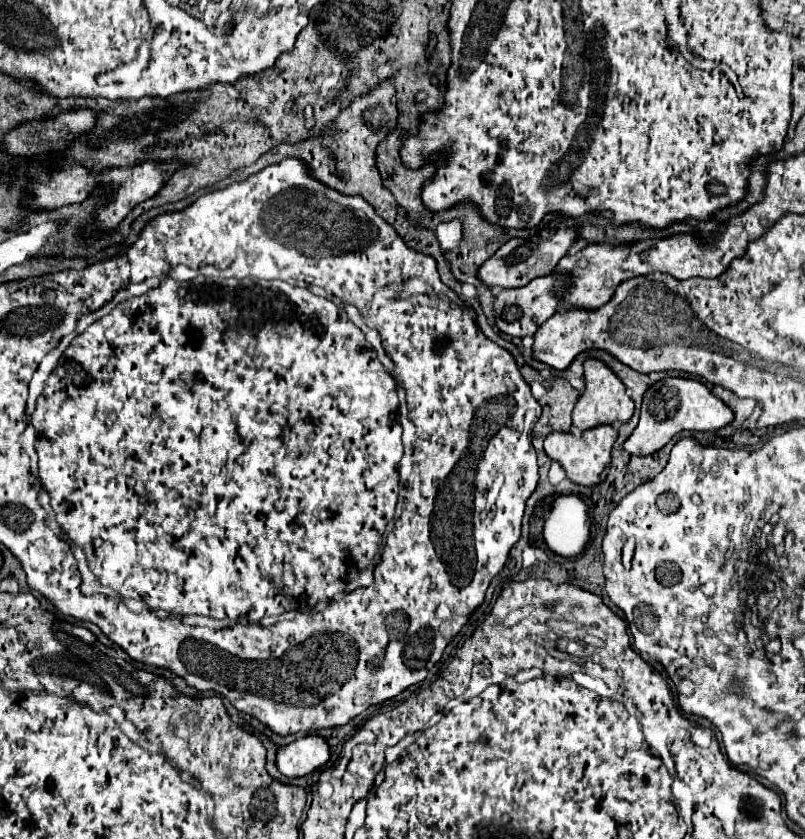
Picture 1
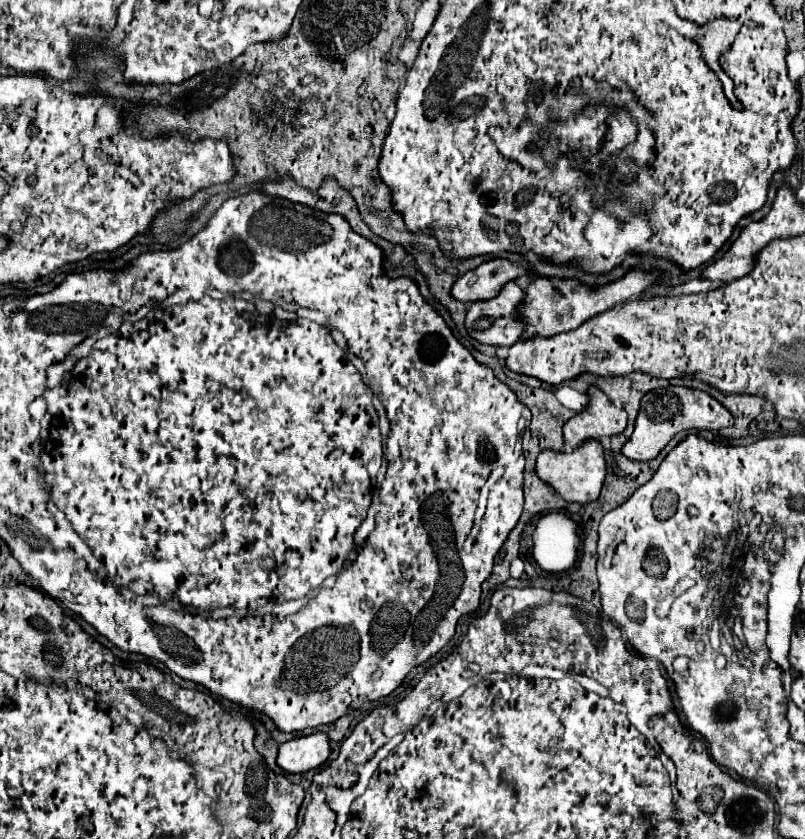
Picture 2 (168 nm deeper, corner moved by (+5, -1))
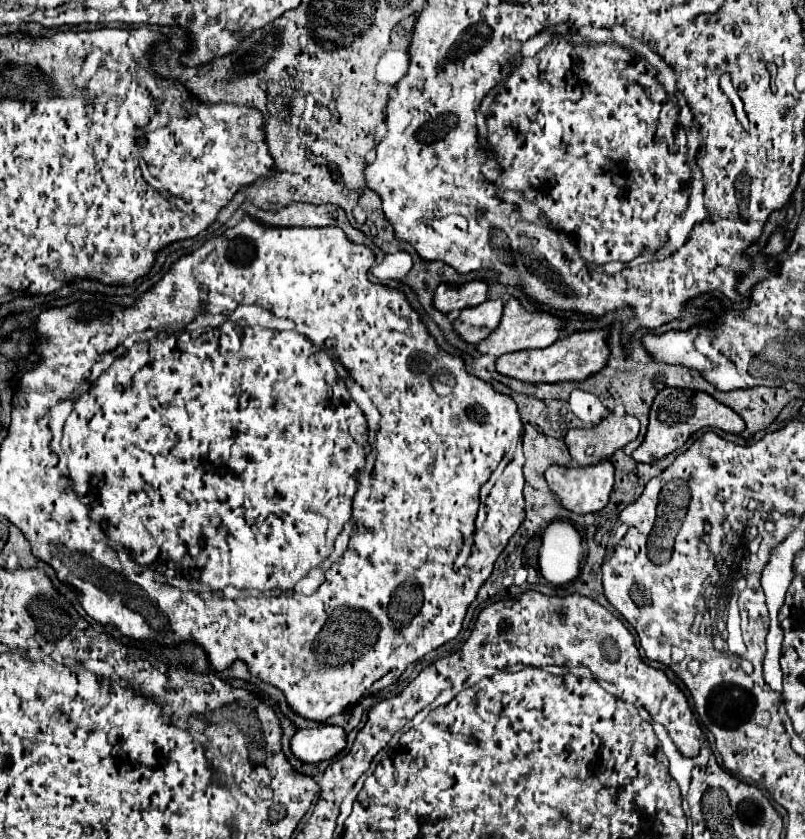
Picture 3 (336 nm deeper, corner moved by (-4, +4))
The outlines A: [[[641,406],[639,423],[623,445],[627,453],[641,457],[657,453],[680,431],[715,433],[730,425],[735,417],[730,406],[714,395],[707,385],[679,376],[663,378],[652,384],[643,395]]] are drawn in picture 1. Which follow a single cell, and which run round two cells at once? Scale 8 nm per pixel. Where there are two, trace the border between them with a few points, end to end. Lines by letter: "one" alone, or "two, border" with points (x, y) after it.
A: one

